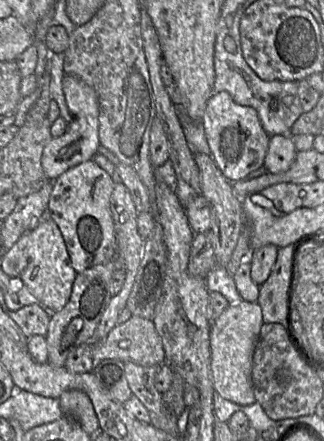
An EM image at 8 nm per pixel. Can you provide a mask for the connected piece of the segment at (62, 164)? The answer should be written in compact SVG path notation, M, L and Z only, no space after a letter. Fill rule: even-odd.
M64 74L62 88L71 120L65 133L52 138L44 147L42 153L42 168L51 181L71 167L92 159L100 146L98 136L99 104L95 90L80 78L69 74Z

